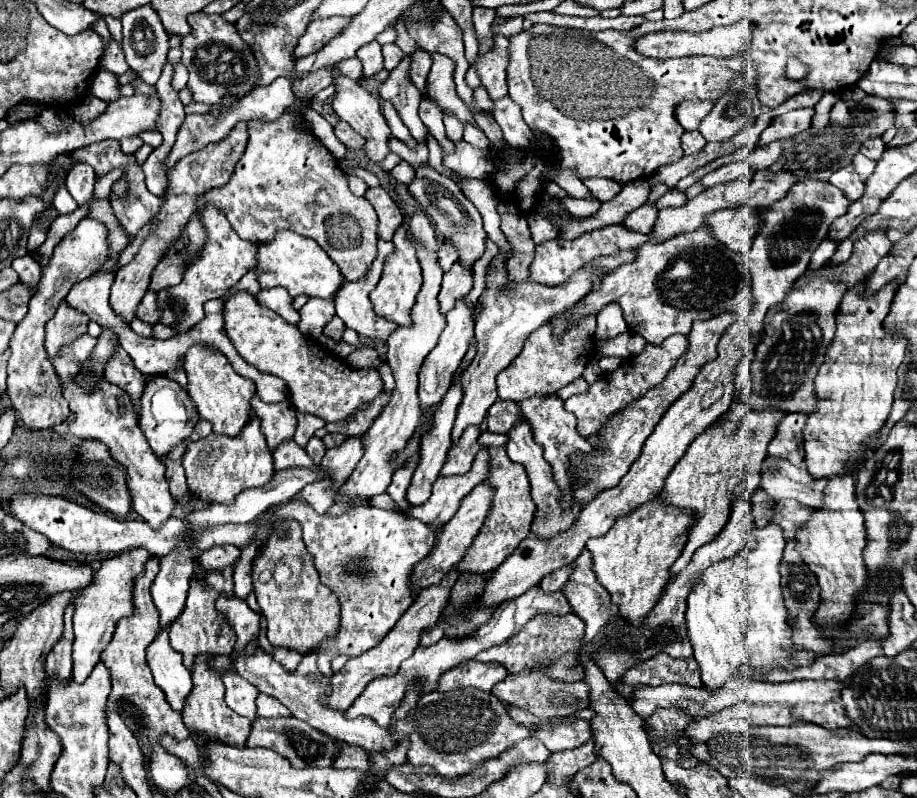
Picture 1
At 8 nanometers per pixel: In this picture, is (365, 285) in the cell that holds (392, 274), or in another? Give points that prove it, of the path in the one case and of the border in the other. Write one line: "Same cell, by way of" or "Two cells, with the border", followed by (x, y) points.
Two cells, with the border (392, 241), (393, 252), (384, 260), (380, 281), (376, 288), (370, 292), (370, 300), (373, 302), (374, 312), (378, 316), (391, 320), (398, 326)

